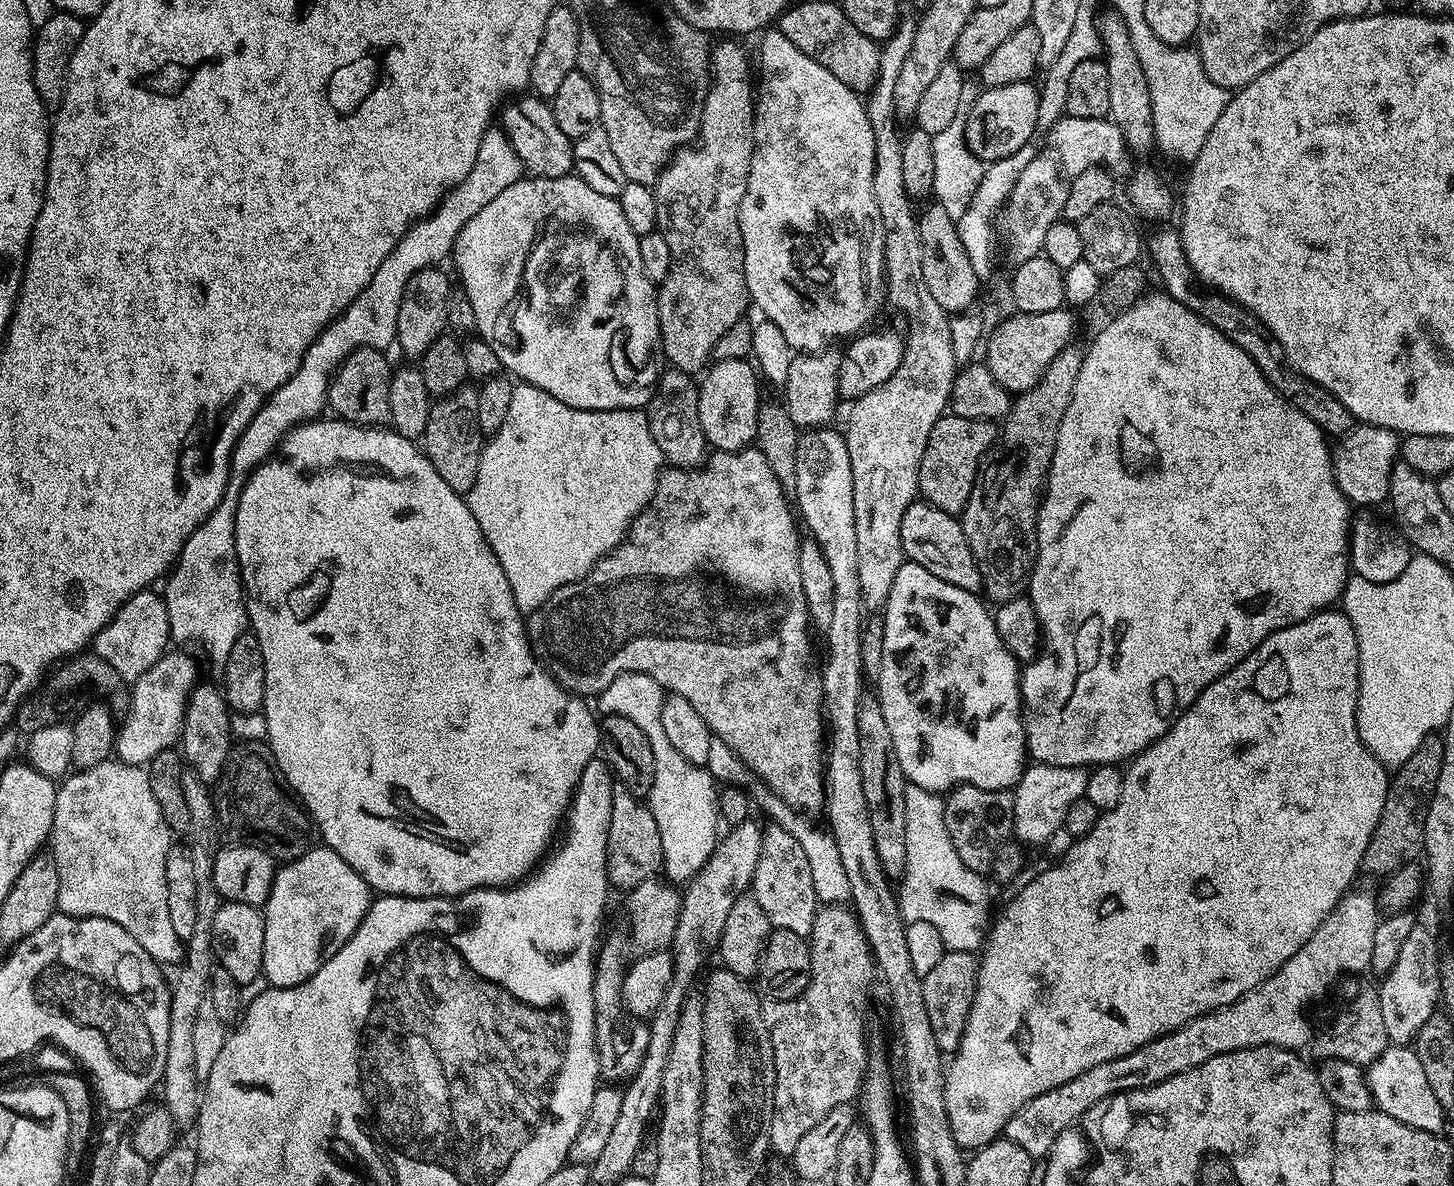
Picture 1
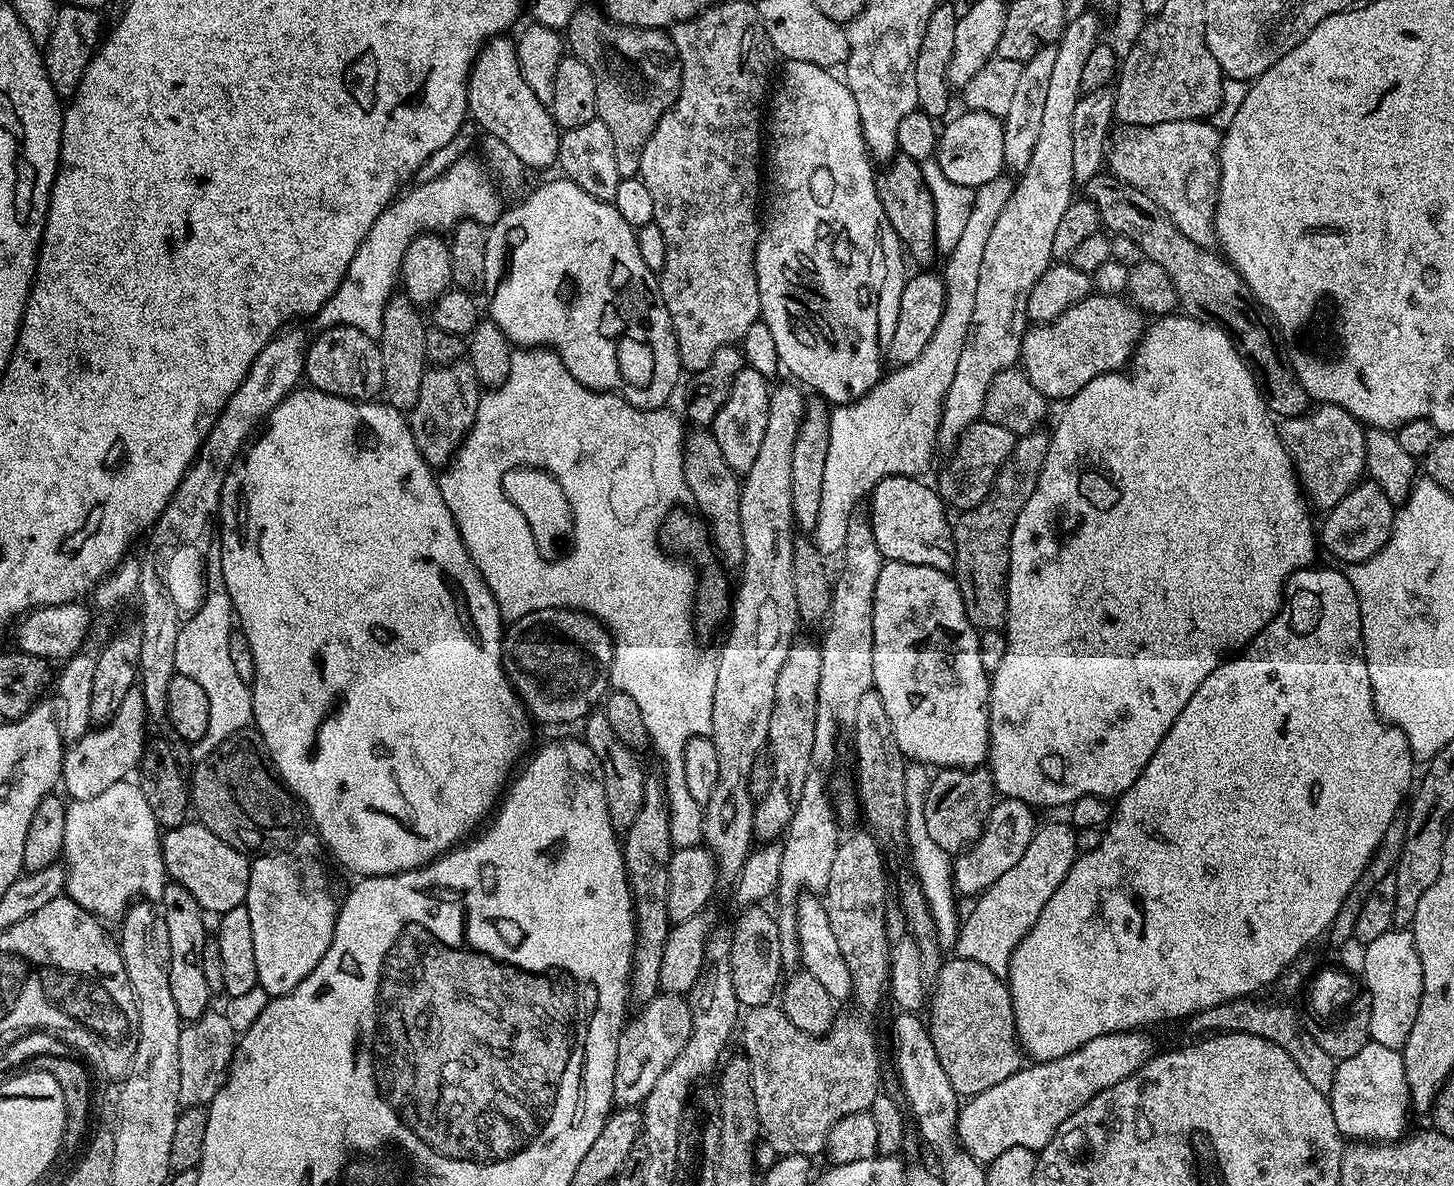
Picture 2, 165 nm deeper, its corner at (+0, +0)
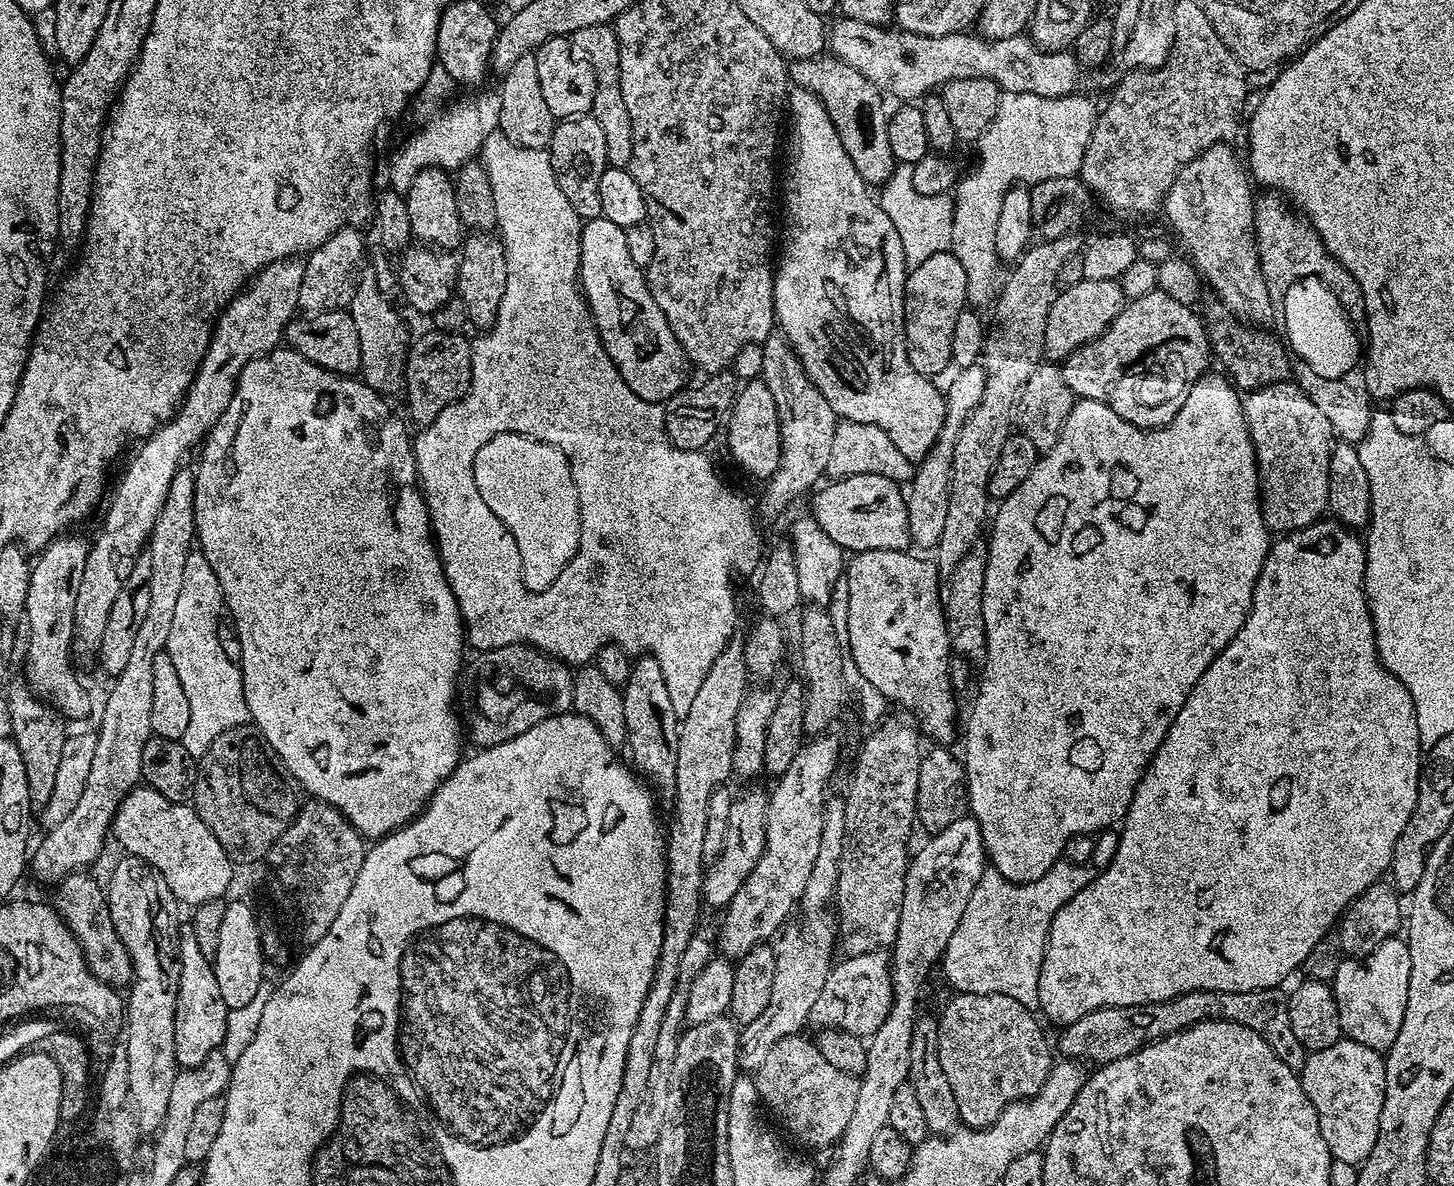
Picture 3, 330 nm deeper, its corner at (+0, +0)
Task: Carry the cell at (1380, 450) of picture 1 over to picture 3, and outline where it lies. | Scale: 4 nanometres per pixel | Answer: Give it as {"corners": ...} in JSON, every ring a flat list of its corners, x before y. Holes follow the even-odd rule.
{"corners":[[1295,382,1271,384,1265,388,1251,389,1243,397,1244,417,1250,430,1250,438,1260,471,1260,509,1264,525,1269,533,1287,534,1315,524,1329,511,1330,460,1334,445,1334,433,1322,410,1310,402,1307,394]]}

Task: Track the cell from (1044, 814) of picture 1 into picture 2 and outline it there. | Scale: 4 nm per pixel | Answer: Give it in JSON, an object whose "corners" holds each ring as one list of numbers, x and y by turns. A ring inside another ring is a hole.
{"corners":[[1000,798,993,803,988,821,984,823,982,834,967,850,955,857,952,866,952,882,955,891,961,897,975,898,985,892,1010,866,1015,866,1026,854,1026,846,1030,846,1032,835,1038,827,1037,813,1029,808,1026,802]]}

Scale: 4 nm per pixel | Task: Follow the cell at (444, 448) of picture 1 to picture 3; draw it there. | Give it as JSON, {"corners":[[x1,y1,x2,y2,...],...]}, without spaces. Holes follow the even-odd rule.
{"corners":[[429,330,420,337,413,339,408,346,408,355,404,357,404,389,402,396,408,399,407,419,413,420,416,426,423,426,434,422,446,406,458,402,472,389,472,344,466,335,460,332,441,332]]}

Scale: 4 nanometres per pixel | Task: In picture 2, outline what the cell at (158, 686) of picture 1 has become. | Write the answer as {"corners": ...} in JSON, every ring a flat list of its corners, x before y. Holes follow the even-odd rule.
{"corners":[[134,687,126,694,122,706,118,706,118,714,106,724,93,727,82,739,76,741,65,751,64,771,62,773,62,788,72,800,95,798,106,790,106,786,114,786,114,782,125,779,128,771,139,765,146,735,144,724,148,720,148,707,140,687]]}

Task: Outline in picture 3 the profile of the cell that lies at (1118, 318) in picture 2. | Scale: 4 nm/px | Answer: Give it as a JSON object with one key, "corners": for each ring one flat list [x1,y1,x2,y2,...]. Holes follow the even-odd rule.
{"corners":[[1158,290,1144,295,1143,298,1125,303,1123,310,1118,314,1118,318,1114,318,1114,322,1110,322,1108,329,1097,340,1092,340,1088,344,1081,346,1078,350,1074,350,1074,354,1070,354,1060,364,1060,373,1062,378,1066,380,1066,386,1070,386,1073,397,1102,402,1106,406,1110,406,1110,410,1114,410,1114,414,1118,414,1118,418,1122,418,1139,428,1165,428,1174,418,1174,414,1178,414,1178,410,1182,410,1182,402,1186,402,1186,394,1190,394,1195,380,1209,371,1210,349,1208,347,1208,332,1204,329,1201,313,1199,311,1192,311,1196,310,1182,302,1174,302,1174,298,1170,298,1170,294,1162,294]]}

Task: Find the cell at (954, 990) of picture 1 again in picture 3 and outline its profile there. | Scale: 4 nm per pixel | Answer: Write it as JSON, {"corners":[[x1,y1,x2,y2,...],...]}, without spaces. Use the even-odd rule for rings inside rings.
{"corners":[[956,992,953,997,944,1013,938,1016,938,1062,942,1062,942,1071,946,1073,950,1090,954,1090,954,1098,958,1101,960,1124,965,1128,989,1128,1006,1106,1015,1100,1028,1100,1042,1090,1054,1063,1054,1048,1048,1045,1036,1021,1037,1013,1022,1006,1022,1002,1006,998,1006,994]]}

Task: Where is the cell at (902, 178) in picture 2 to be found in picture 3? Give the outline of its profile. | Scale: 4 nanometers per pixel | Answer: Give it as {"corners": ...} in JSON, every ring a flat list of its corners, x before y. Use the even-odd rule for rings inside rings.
{"corners":[[831,54,795,61,790,76,799,87,808,89,820,99,822,106,826,106,826,114,830,114,830,122,834,122,834,130,838,130,838,138,842,138,842,146,846,146,846,154,850,154,850,162,854,162,854,170,858,170,865,184,884,185,897,163,894,150,890,150,889,113,884,112,885,97,880,88,874,86,866,74,858,74,854,66,846,66,846,62]]}

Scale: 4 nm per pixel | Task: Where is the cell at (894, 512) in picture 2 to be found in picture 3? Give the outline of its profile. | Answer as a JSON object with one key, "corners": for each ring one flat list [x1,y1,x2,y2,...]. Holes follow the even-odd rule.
{"corners":[[863,472,836,478,831,482,833,484,825,483,811,497,810,516,822,531,834,538,836,545,844,549,845,553,855,554,866,550,903,552,909,547,908,501,893,477,877,472]]}

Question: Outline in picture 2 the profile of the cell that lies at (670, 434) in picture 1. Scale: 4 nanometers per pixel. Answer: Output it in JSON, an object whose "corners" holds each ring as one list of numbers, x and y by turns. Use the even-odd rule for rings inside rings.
{"corners":[[692,430,687,433,684,441,684,473,691,503,694,502,700,507,699,515,706,521,707,531,708,528,712,531,721,558,728,564,743,565,744,543,740,521,742,480,735,470,726,466,726,457,722,454,718,442,712,437,711,431]]}

